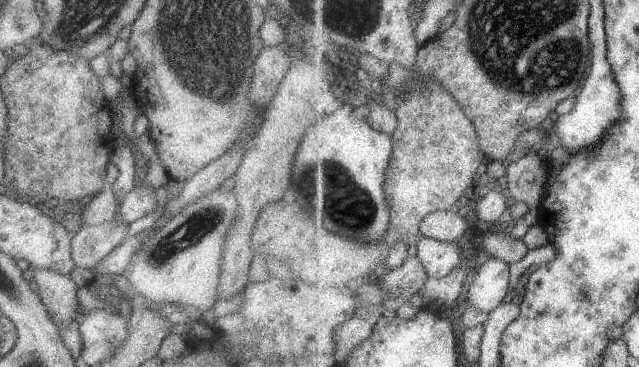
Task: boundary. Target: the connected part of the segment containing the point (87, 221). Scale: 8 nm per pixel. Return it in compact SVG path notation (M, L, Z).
M103 188L80 213L82 225L103 225L115 219L119 209L119 197L111 188Z

